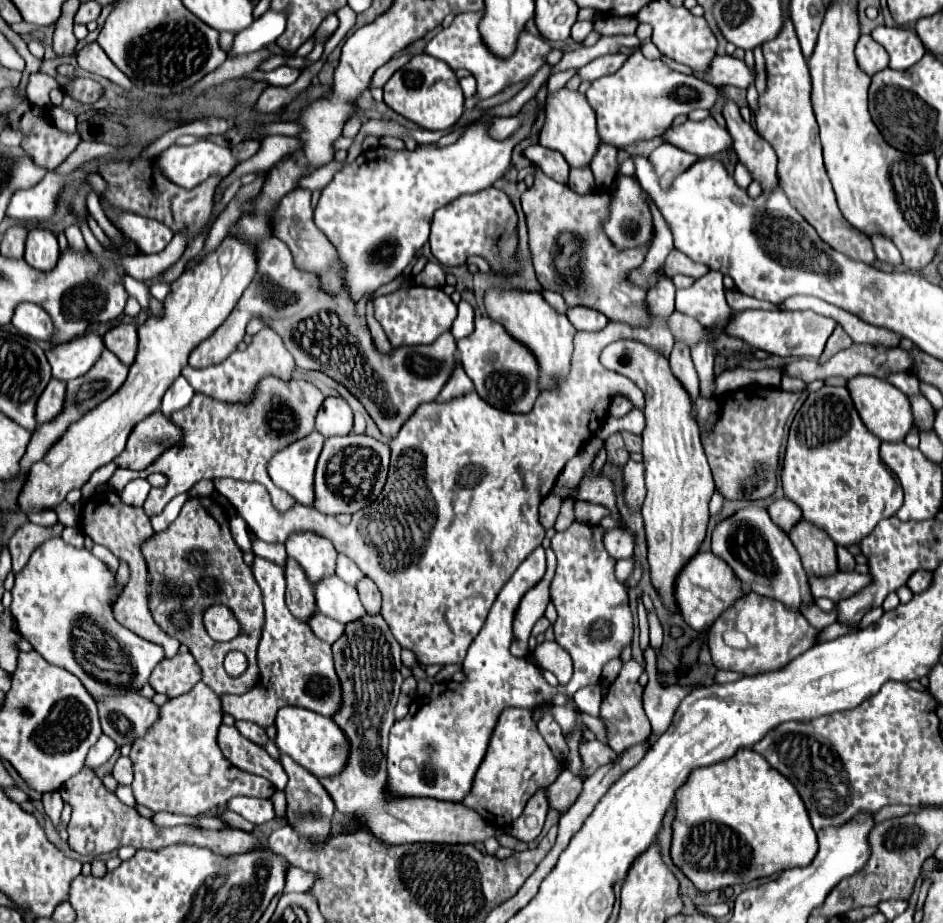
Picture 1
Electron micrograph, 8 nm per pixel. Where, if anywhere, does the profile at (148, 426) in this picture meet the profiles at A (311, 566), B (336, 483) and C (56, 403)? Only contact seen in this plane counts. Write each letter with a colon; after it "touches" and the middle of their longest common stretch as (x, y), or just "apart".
A: apart
B: apart
C: apart

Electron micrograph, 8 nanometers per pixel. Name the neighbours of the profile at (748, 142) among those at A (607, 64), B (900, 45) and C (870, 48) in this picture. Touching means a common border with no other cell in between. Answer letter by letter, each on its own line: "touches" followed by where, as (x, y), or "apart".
A: apart
B: apart
C: apart

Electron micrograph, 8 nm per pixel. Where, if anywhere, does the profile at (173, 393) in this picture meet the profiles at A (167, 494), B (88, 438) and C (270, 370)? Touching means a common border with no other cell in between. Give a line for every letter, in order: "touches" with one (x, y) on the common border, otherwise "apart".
A: touches (183, 408)
B: touches (167, 389)
C: touches (189, 383)

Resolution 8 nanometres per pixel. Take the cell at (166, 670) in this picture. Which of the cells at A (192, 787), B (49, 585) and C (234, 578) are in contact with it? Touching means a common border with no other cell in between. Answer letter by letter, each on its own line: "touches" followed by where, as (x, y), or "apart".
A: touches (185, 692)
B: touches (153, 669)
C: touches (197, 664)

